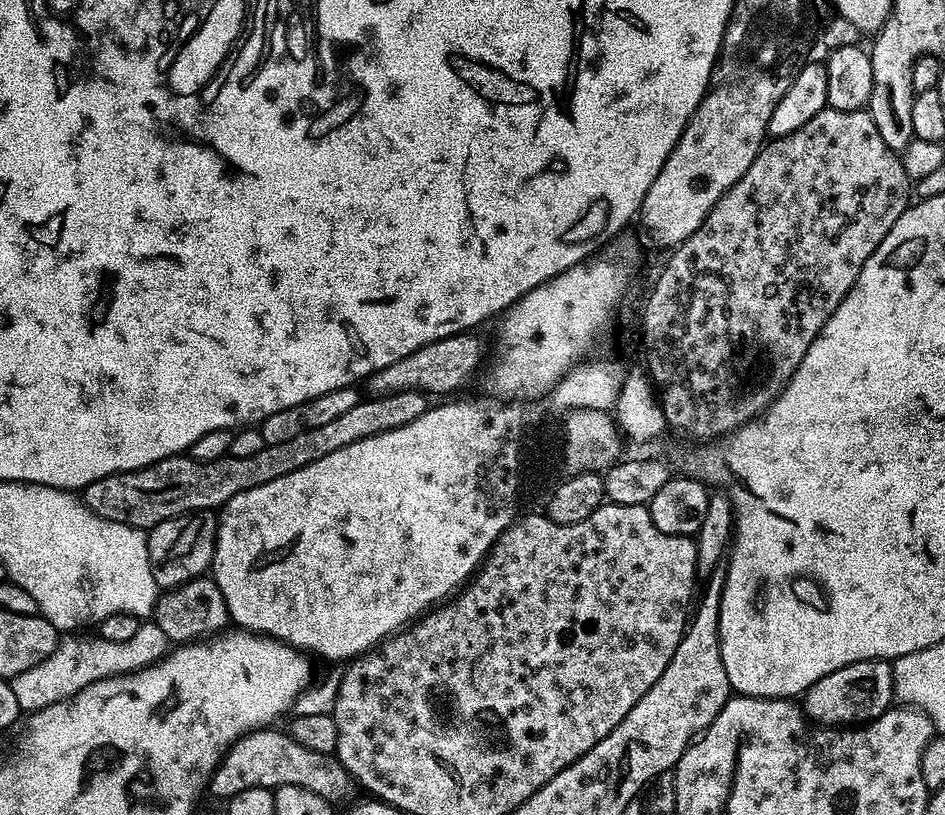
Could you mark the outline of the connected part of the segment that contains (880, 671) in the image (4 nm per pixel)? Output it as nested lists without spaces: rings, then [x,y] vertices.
[[[863,660],[818,678],[802,694],[802,711],[816,726],[859,726],[877,720],[894,704],[892,665],[887,660]]]

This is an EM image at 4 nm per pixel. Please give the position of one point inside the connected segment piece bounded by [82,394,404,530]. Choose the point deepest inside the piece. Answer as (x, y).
(176, 484)

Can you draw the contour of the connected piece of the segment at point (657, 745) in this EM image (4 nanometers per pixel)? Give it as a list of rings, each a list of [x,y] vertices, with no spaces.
[[[720,561],[705,579],[704,590],[701,596],[699,593],[685,634],[658,682],[654,682],[654,686],[630,706],[630,714],[622,718],[622,723],[634,730],[640,726],[640,768],[654,768],[657,778],[675,767],[688,745],[708,728],[731,697],[719,640],[721,591],[726,576],[727,563]]]

